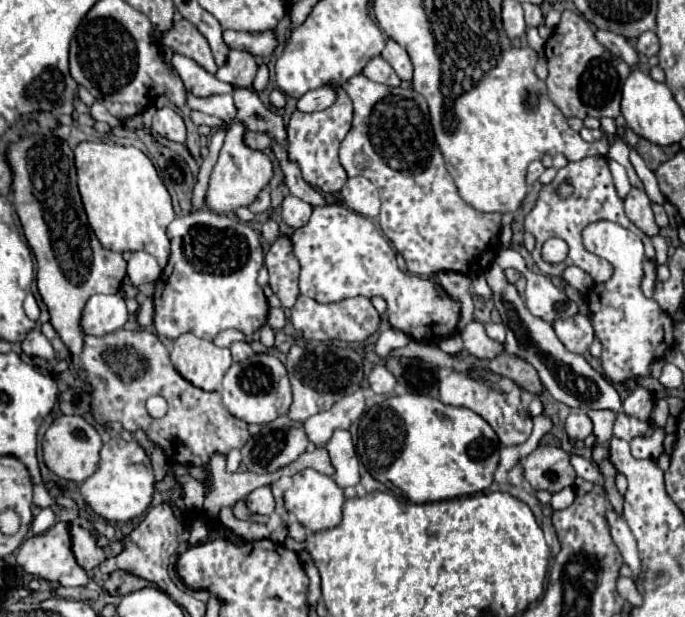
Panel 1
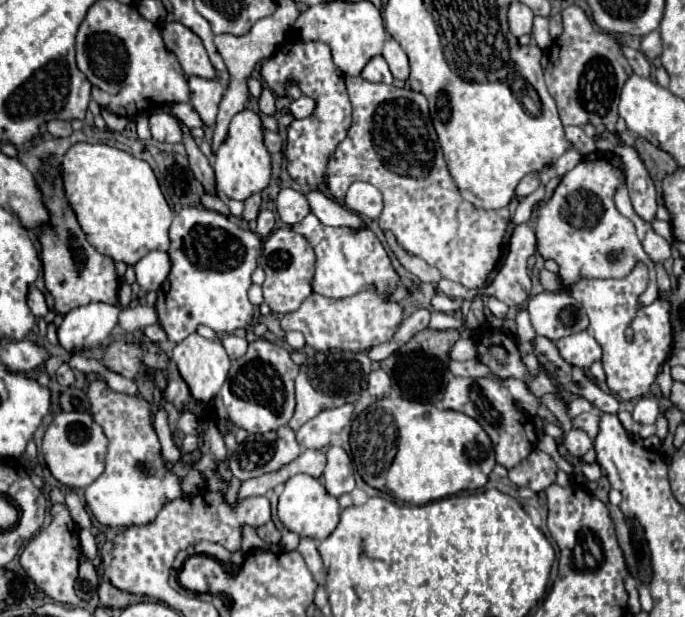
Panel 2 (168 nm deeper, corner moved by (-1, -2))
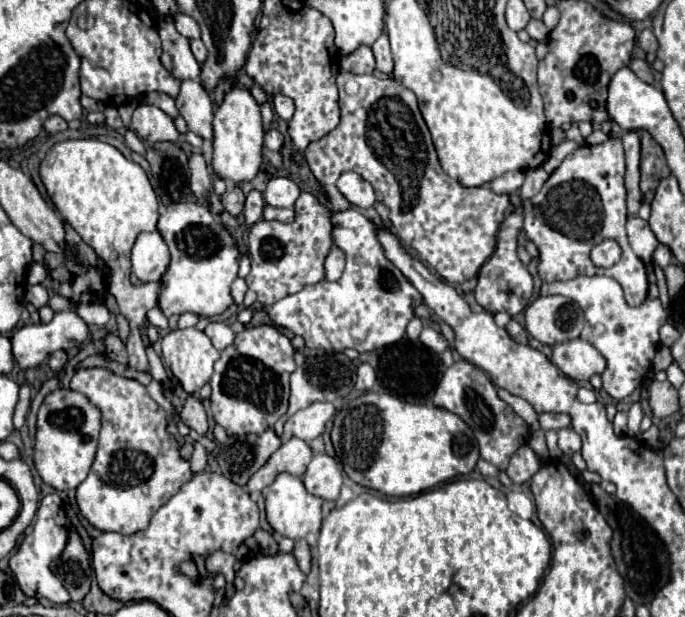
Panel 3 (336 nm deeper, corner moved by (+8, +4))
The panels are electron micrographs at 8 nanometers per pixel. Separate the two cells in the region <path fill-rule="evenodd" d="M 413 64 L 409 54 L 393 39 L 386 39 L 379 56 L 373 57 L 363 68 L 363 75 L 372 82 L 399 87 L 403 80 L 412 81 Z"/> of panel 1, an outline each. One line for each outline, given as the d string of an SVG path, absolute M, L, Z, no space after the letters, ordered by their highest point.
M386 39L380 56L393 67L393 70L395 70L401 81L412 81L414 69L411 58L409 58L409 54L395 40Z
M382 56L373 57L362 71L363 75L372 82L385 84L386 86L399 87L401 79Z

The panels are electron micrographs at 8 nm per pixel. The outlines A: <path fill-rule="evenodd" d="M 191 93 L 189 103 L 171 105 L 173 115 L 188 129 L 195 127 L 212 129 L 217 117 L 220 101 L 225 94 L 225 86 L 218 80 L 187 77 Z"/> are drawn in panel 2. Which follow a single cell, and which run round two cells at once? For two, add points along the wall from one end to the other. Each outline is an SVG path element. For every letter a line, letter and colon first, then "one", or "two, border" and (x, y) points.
A: two, border (189, 102), (199, 115), (206, 128)

